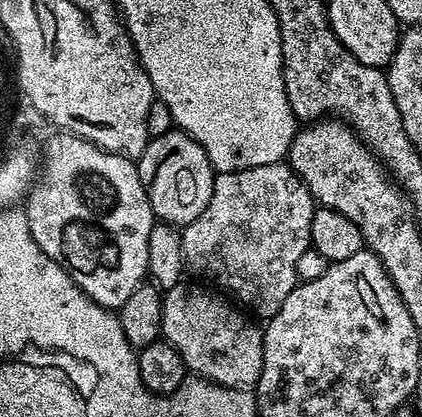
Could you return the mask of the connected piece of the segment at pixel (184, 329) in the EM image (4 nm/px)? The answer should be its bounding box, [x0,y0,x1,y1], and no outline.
[162,280,264,387]

